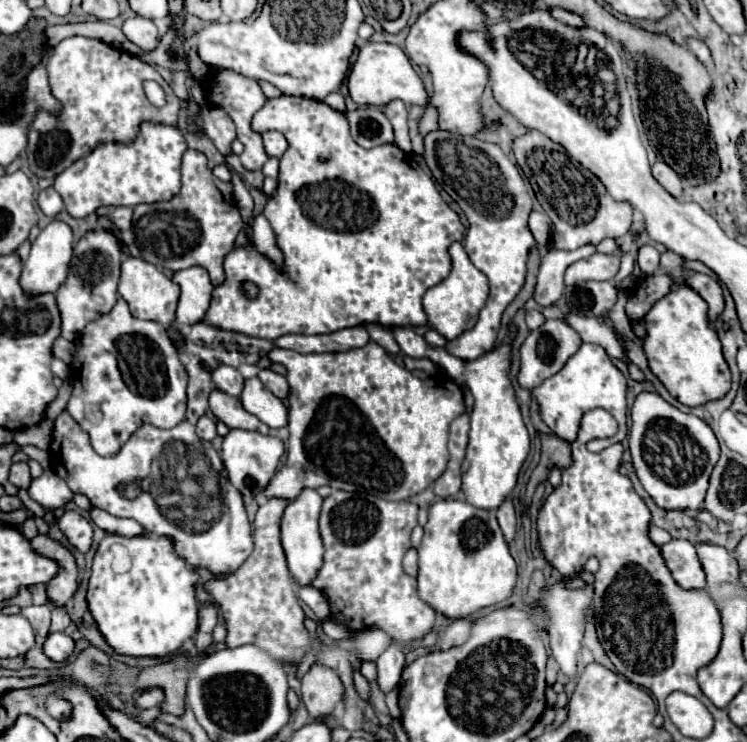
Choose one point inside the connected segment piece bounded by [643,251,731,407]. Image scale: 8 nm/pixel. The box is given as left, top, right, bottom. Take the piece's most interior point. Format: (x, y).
(683, 351)

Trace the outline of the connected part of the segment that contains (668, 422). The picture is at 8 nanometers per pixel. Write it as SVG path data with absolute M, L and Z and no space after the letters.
M651 391L637 395L631 407L631 421L629 451L633 467L651 499L663 509L699 509L709 487L711 471L719 459L719 443L711 427Z

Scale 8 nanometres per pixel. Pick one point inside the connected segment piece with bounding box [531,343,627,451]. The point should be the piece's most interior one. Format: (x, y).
(588, 380)

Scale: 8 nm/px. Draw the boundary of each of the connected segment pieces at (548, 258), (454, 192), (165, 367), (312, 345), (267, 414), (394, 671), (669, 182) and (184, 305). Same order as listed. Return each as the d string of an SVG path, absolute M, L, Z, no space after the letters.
M585 245L575 251L563 251L563 249L549 249L539 263L539 275L537 275L537 287L535 287L535 301L543 307L553 305L565 289L563 275L565 269L579 261L581 257L589 257L595 253L593 245Z
M441 129L431 131L425 135L425 161L437 185L459 203L465 217L469 219L465 251L471 263L487 275L491 285L489 299L475 327L447 343L447 353L473 361L485 353L483 347L493 347L501 325L501 315L525 283L527 257L531 247L537 247L527 227L531 199L517 165L511 163L509 157L493 143L485 143L475 137L457 137Z
M121 297L107 315L87 323L71 369L79 395L69 399L66 411L89 435L91 447L103 457L117 455L143 423L171 429L185 419L187 371L167 337L165 325L133 317Z
M351 327L327 335L281 335L273 341L275 347L293 349L297 353L341 353L363 347L369 341L365 327Z
M259 377L245 379L243 391L239 395L243 409L259 417L269 427L285 427L287 425L287 407L281 399L277 399Z
M393 641L377 659L377 669L379 669L377 683L383 693L389 693L397 685L397 681L401 679L403 665L405 665L403 647L401 647L401 643Z
M657 161L655 165L653 165L653 177L673 195L673 197L677 197L677 199L681 199L681 179L679 179L679 175L665 163L665 161Z
M189 267L185 271L177 271L173 275L173 281L181 287L181 297L177 305L177 321L195 325L203 321L207 309L213 285L209 281L209 275L203 267Z

